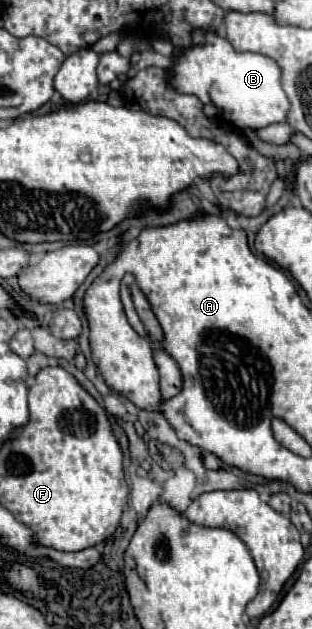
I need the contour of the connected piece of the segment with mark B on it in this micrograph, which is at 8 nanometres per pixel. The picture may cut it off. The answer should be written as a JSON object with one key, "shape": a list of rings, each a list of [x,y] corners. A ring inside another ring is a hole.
{"shape":[[[195,30],[193,46],[181,50],[175,58],[177,66],[171,68],[171,86],[183,94],[195,94],[203,104],[213,104],[221,110],[223,118],[237,128],[265,128],[269,124],[285,122],[289,114],[289,100],[281,88],[281,68],[269,56],[255,52],[235,52],[227,38],[217,36],[215,32]]]}

